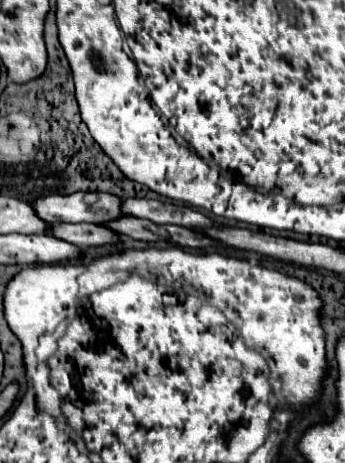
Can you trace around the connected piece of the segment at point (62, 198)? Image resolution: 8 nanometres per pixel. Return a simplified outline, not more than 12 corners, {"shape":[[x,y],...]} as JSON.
{"shape":[[109,193],[39,197],[31,203],[47,223],[107,223],[121,199]]}

